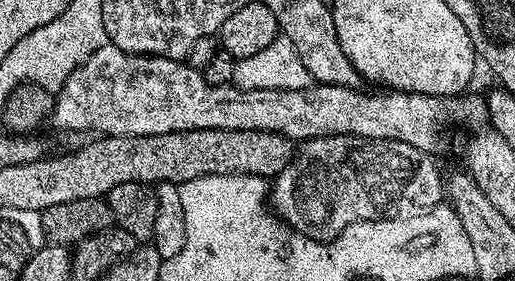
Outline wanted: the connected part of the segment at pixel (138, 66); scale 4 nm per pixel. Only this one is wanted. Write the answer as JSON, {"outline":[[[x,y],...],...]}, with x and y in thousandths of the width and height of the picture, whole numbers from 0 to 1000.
{"outline":[[[208,157],[190,171],[165,221],[151,235],[140,267],[120,299],[115,324],[105,335],[101,399],[97,409],[99,445],[109,445],[117,463],[181,463],[181,480],[200,484],[301,484],[309,473],[334,473],[348,463],[365,459],[499,459],[511,470],[544,473],[555,491],[567,495],[575,512],[594,505],[602,491],[631,491],[650,477],[678,477],[697,491],[724,491],[726,498],[765,498],[781,512],[796,512],[814,534],[847,541],[854,520],[854,488],[862,477],[868,448],[893,448],[903,434],[917,456],[932,456],[948,434],[948,367],[938,345],[932,349],[918,327],[903,331],[899,342],[880,342],[874,349],[852,349],[833,335],[790,335],[779,320],[759,327],[730,327],[738,335],[705,335],[705,317],[685,313],[682,306],[633,306],[627,299],[608,299],[586,313],[584,320],[474,320],[456,299],[439,306],[412,306],[398,285],[390,253],[379,249],[365,231],[363,217],[338,206],[297,206],[291,192],[254,192],[237,185],[237,171]]]}

